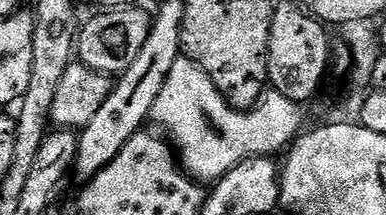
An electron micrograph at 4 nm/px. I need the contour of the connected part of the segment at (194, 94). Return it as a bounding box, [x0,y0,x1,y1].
[152,57,303,181]

